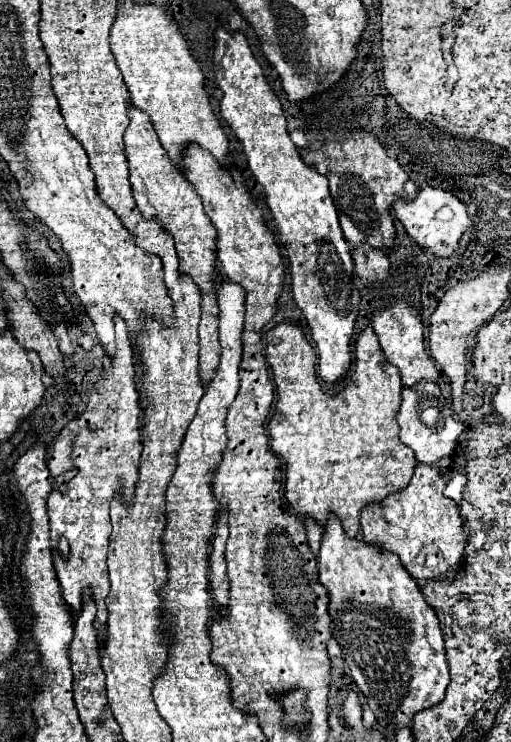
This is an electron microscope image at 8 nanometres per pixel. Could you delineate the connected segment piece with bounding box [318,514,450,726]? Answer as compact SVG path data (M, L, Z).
M328 514L328 520L322 528L322 544L318 554L318 580L330 596L328 614L332 618L334 638L344 652L344 660L354 682L376 714L376 720L394 722L394 726L410 726L416 712L430 708L444 698L450 676L442 630L436 612L428 606L414 578L408 574L408 570L404 570L396 554L380 550L360 538L350 538L344 532L338 516Z

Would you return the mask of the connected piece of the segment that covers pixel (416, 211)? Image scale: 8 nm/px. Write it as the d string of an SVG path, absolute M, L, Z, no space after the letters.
M420 186L412 200L398 200L394 204L396 218L404 224L408 236L422 248L430 248L436 256L450 256L464 230L470 226L466 206L450 192L432 186Z

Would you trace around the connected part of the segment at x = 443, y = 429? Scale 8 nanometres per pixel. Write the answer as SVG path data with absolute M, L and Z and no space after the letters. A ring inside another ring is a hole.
M416 382L416 386L402 388L402 404L396 416L400 424L400 440L412 448L418 462L434 464L440 458L448 456L456 448L456 440L464 430L462 422L454 422L454 412L448 406L446 398L440 392L440 386L434 382Z

